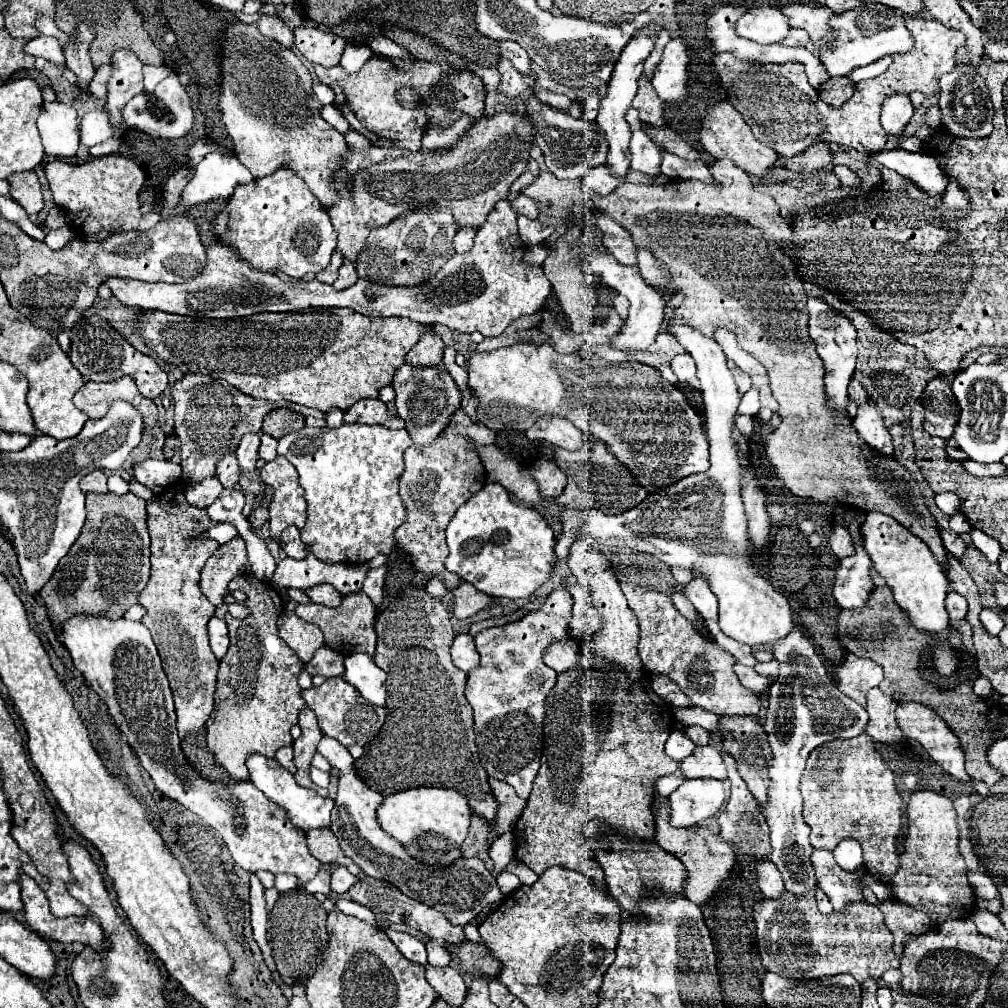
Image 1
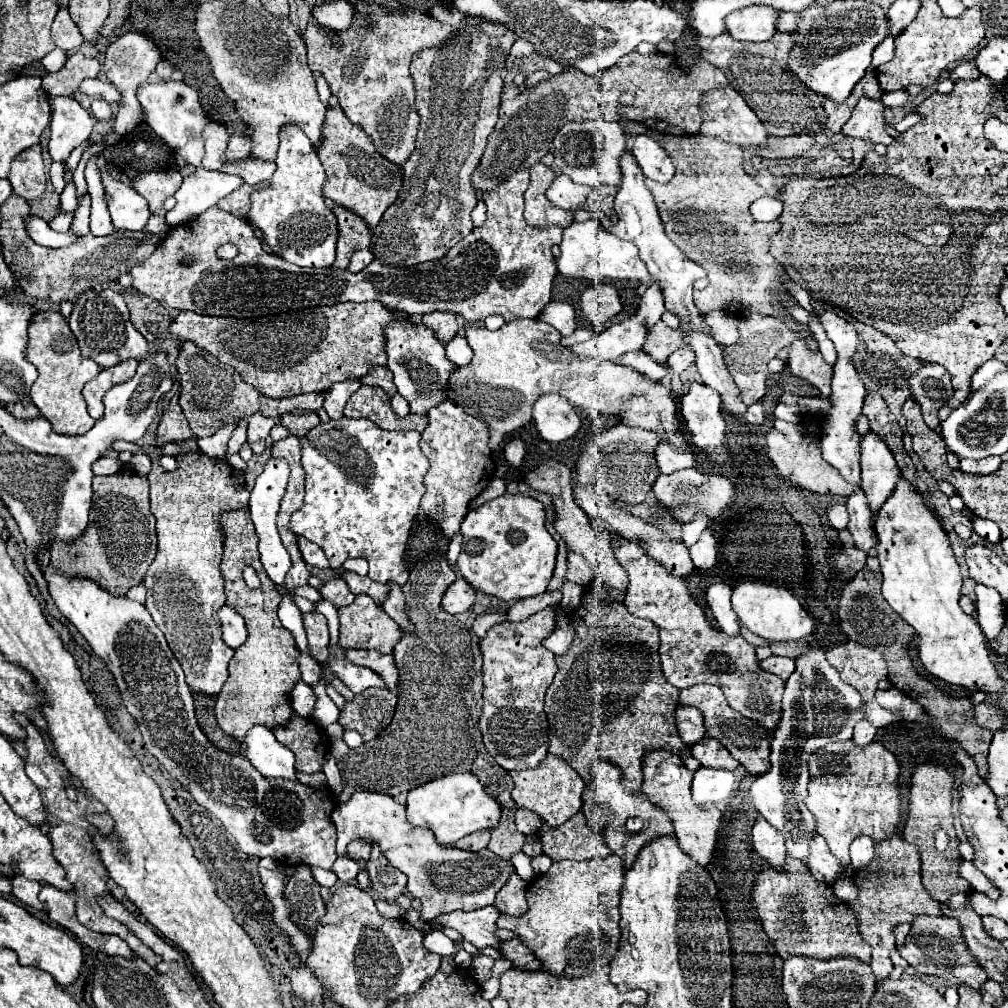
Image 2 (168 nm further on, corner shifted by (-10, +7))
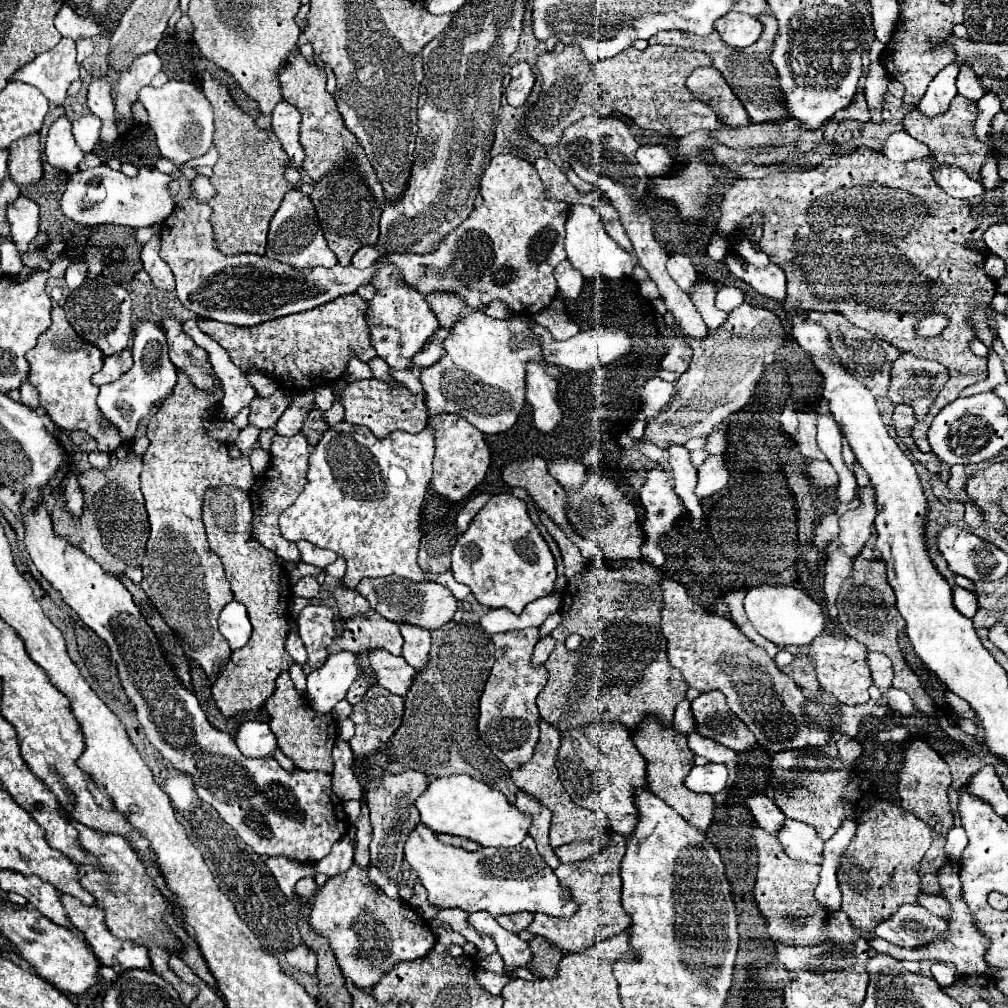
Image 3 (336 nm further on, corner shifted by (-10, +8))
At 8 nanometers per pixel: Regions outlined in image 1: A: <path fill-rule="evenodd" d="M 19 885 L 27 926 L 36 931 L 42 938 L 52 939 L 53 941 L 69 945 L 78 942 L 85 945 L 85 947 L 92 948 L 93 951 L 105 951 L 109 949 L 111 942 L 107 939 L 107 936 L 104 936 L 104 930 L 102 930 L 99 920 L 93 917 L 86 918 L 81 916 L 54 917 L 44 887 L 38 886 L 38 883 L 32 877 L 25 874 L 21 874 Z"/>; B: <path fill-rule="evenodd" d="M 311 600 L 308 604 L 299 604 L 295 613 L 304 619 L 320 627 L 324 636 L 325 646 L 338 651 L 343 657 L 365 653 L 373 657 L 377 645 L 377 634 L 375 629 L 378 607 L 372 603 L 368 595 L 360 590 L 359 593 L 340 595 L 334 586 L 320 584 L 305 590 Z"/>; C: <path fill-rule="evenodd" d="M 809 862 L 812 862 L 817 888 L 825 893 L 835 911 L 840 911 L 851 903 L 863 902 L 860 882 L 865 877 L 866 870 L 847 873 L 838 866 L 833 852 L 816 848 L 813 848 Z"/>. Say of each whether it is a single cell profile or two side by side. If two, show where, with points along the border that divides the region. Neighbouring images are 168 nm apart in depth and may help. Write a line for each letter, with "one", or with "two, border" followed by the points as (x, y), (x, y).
A: one
B: two, border (343, 596), (341, 602), (335, 607), (316, 602), (311, 603)
C: one

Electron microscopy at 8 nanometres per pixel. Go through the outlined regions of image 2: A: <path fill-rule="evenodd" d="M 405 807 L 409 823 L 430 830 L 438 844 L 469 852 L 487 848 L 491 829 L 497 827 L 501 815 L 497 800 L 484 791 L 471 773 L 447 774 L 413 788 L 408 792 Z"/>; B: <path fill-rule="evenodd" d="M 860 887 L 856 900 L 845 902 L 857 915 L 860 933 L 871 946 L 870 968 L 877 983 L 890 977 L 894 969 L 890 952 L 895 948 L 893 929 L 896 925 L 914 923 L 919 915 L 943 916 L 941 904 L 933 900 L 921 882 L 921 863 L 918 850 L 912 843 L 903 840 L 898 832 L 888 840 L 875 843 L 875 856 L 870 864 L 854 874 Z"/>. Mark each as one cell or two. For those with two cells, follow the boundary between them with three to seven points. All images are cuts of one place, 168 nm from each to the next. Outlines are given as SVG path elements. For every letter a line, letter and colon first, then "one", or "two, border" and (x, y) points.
A: two, border (490, 829), (485, 828), (465, 835), (453, 846)
B: one

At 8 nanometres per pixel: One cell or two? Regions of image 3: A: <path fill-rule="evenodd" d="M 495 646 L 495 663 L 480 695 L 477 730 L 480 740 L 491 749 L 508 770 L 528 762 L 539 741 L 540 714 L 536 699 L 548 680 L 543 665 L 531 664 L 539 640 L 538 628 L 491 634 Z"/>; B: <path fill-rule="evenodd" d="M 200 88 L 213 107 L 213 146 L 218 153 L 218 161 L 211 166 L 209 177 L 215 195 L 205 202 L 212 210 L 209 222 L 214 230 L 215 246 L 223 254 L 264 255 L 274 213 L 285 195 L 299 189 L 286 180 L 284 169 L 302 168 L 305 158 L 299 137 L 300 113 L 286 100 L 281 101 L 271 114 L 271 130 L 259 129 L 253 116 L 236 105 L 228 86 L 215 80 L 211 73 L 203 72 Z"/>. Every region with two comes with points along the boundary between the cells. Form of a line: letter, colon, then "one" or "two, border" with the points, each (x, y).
A: one
B: two, border (271, 130), (282, 148), (294, 166)

